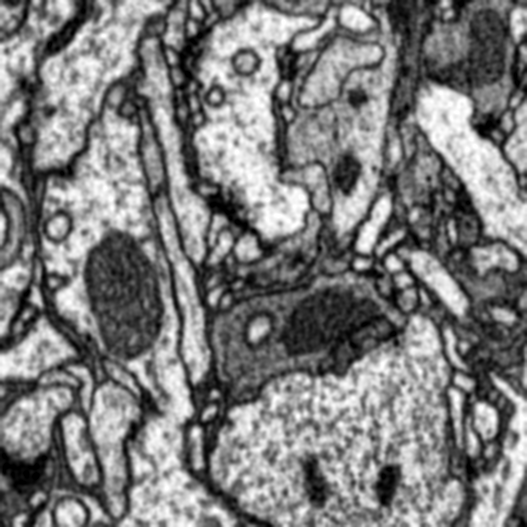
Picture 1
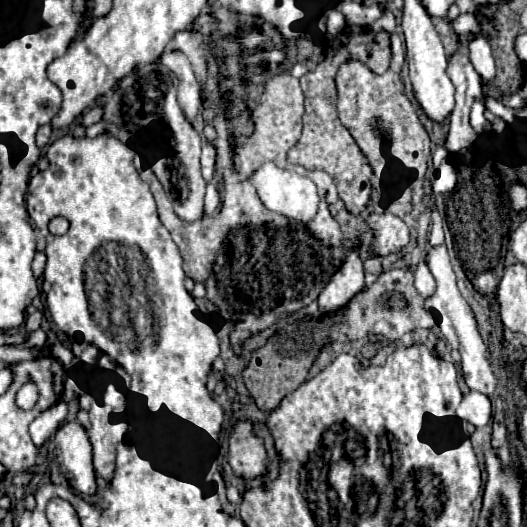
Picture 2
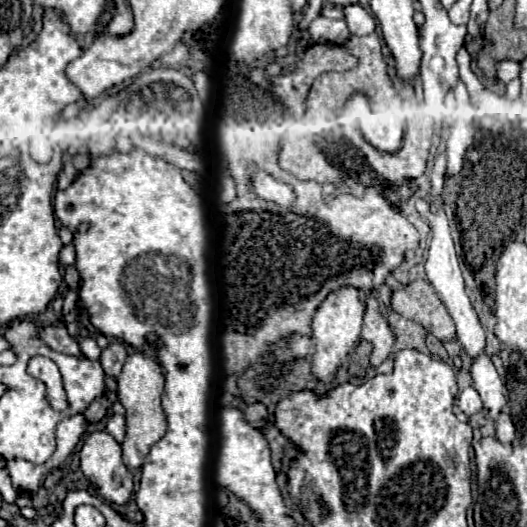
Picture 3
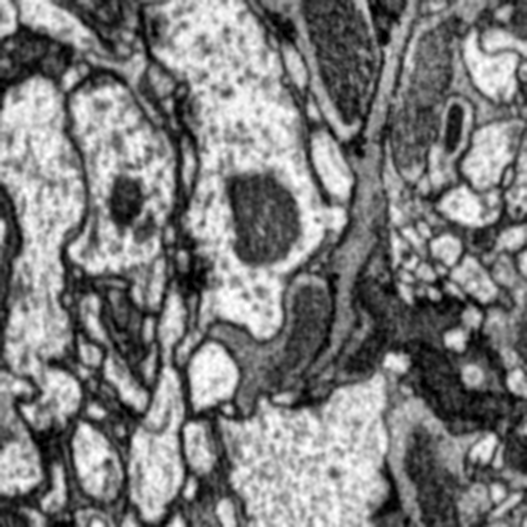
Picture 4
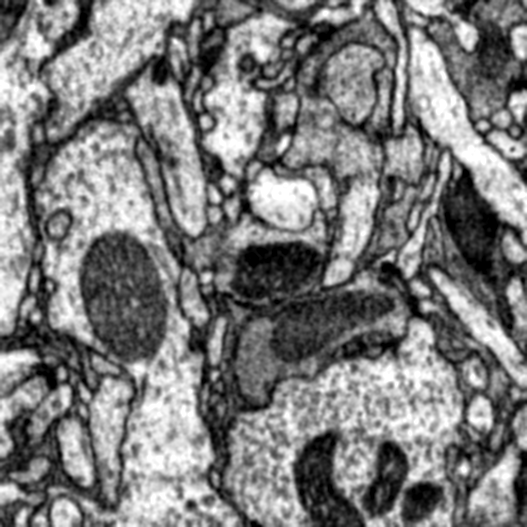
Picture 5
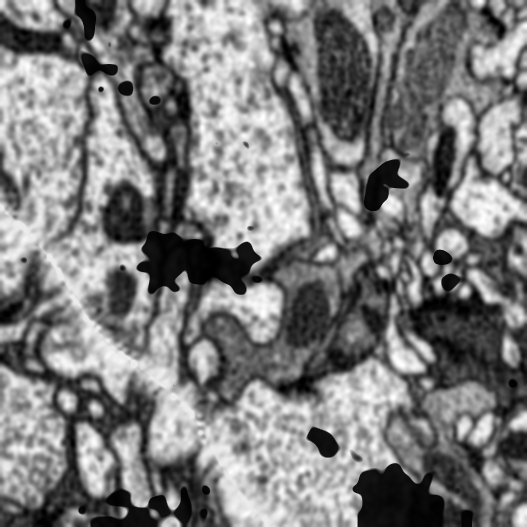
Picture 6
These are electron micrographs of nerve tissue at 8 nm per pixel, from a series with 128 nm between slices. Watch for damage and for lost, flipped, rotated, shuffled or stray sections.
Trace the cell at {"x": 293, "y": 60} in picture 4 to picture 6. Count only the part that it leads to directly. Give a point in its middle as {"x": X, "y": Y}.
{"x": 295, "y": 87}

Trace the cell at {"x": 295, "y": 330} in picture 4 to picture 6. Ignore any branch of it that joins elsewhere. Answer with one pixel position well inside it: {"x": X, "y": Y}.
{"x": 313, "y": 292}

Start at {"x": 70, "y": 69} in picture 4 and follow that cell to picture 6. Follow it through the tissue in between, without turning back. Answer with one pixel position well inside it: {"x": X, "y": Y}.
{"x": 68, "y": 44}

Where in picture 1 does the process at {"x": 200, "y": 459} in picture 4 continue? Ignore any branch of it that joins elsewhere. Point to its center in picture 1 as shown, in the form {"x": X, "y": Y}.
{"x": 195, "y": 351}

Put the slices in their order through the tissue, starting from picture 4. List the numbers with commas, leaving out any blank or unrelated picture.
4, 6, 1, 5, 2, 3

